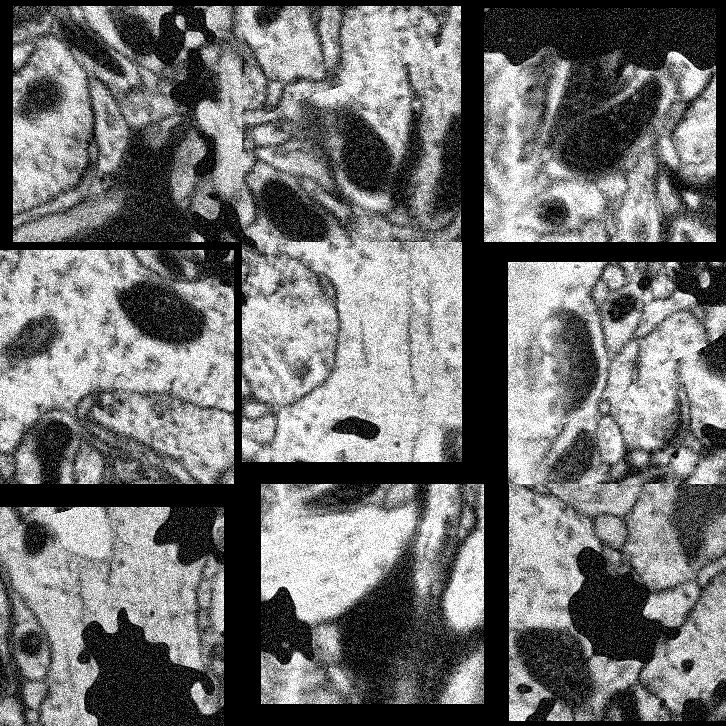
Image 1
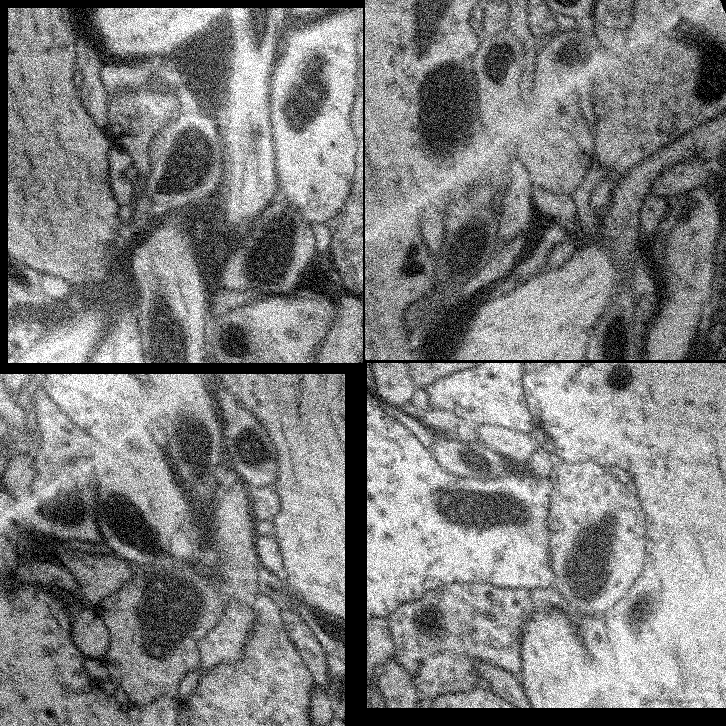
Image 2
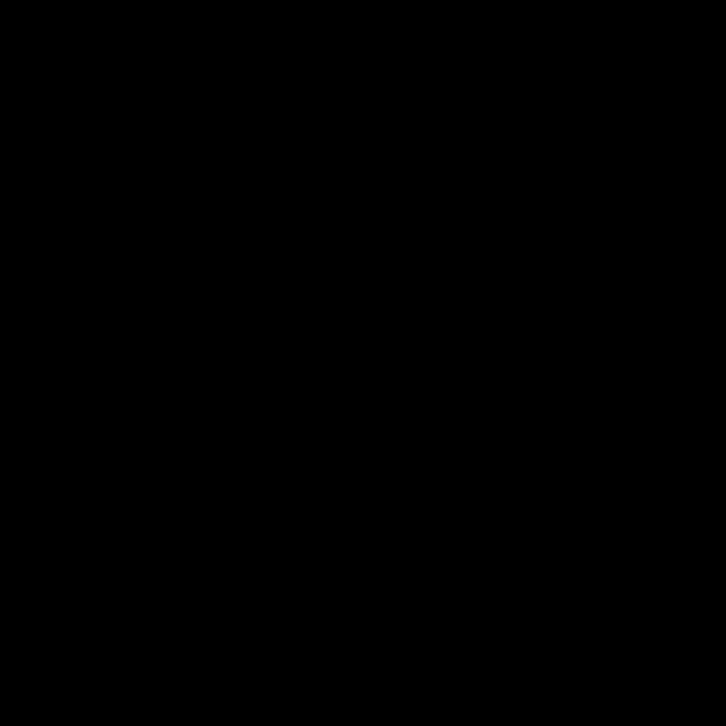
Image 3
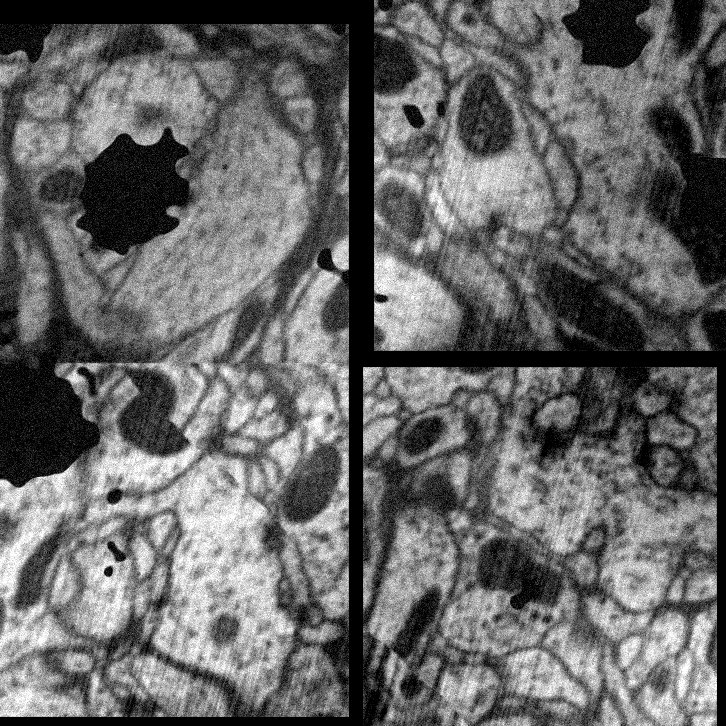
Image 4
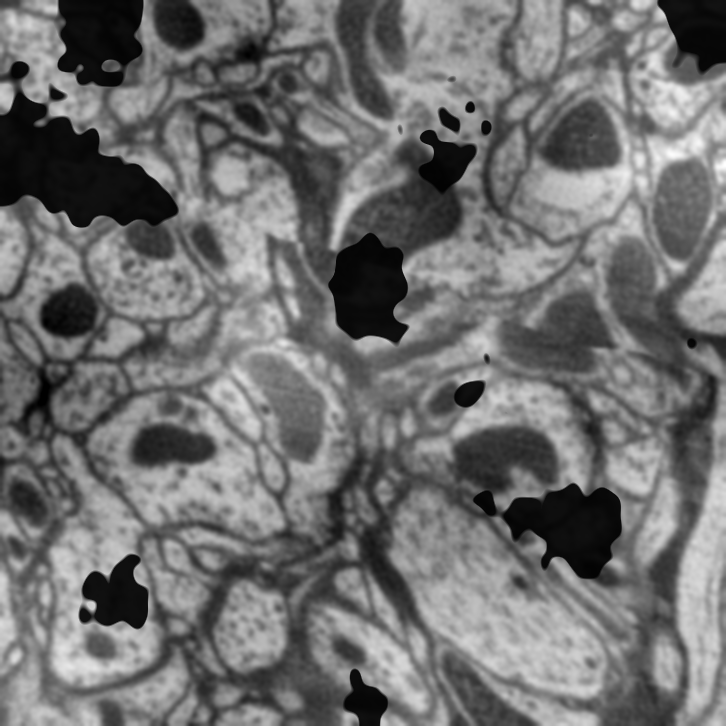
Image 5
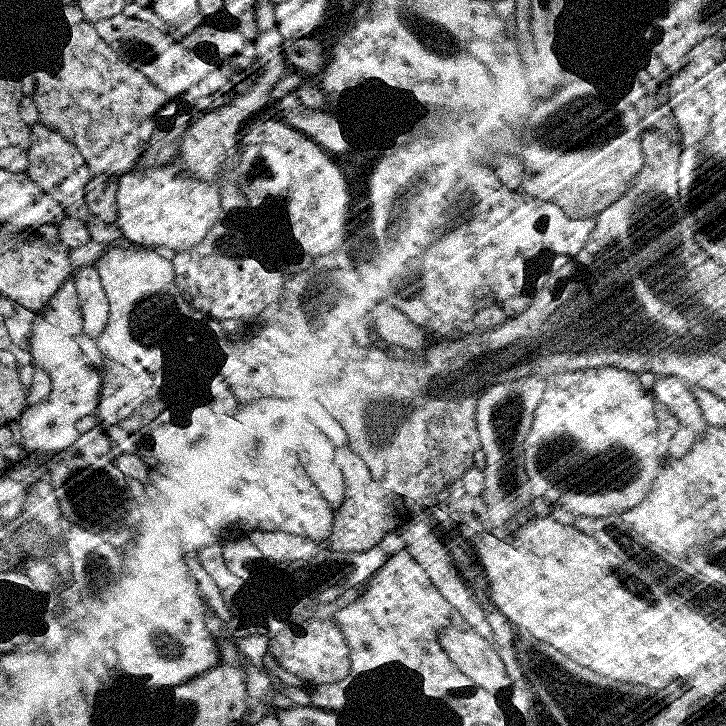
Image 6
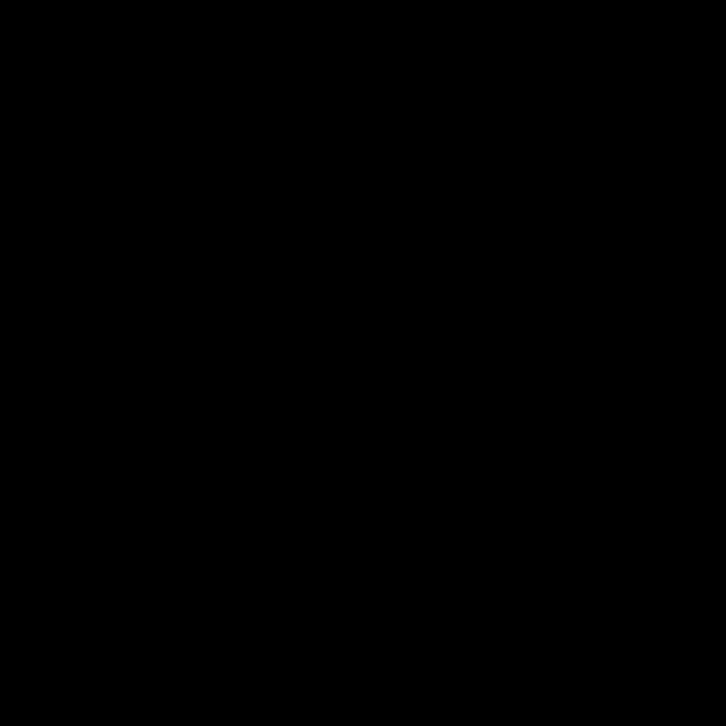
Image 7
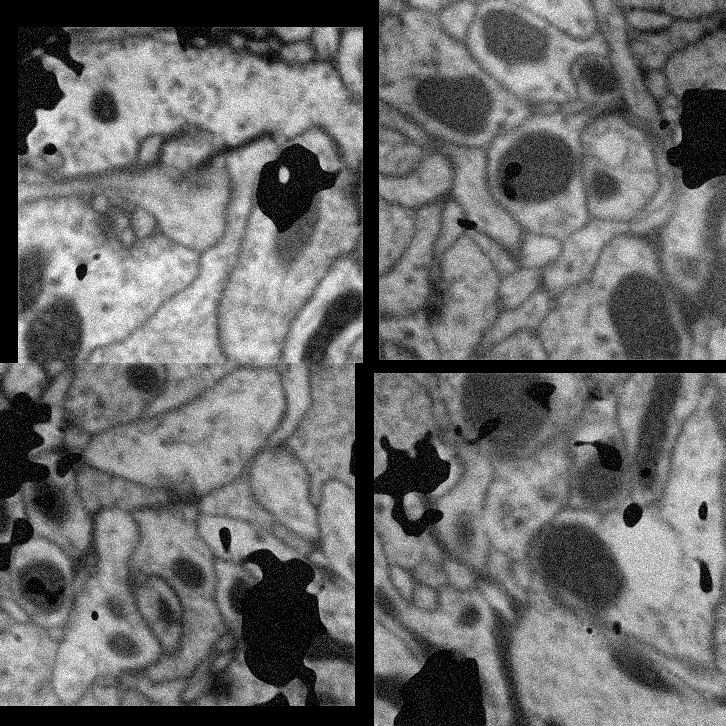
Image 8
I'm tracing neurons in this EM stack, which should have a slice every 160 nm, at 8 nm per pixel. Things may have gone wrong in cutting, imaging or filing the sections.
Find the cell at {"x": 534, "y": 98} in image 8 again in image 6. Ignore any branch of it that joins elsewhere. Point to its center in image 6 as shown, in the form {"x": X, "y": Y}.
{"x": 176, "y": 71}

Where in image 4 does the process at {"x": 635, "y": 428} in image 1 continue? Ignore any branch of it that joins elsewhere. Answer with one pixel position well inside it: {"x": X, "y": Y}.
{"x": 400, "y": 91}

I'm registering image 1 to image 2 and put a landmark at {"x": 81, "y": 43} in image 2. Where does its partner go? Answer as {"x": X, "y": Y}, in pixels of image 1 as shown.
{"x": 216, "y": 619}

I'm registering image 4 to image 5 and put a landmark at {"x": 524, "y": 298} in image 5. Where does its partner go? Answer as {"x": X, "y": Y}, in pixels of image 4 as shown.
{"x": 556, "y": 289}

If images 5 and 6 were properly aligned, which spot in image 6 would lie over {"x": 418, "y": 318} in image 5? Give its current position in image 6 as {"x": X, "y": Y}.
{"x": 481, "y": 317}

